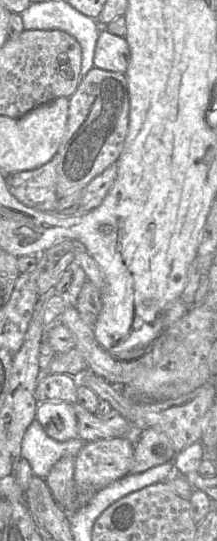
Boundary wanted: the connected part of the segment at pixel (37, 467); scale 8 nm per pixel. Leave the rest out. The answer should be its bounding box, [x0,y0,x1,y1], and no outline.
[21,420,85,478]

